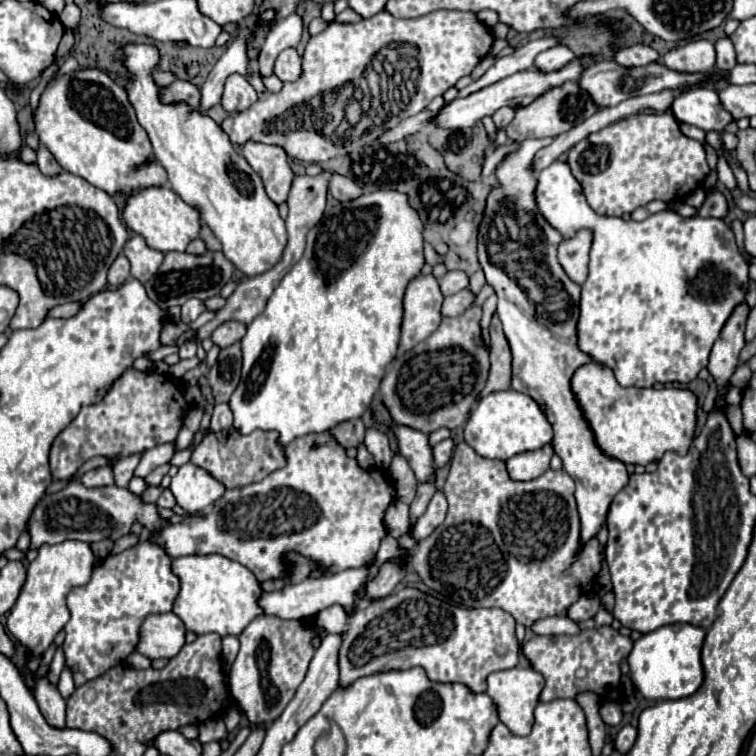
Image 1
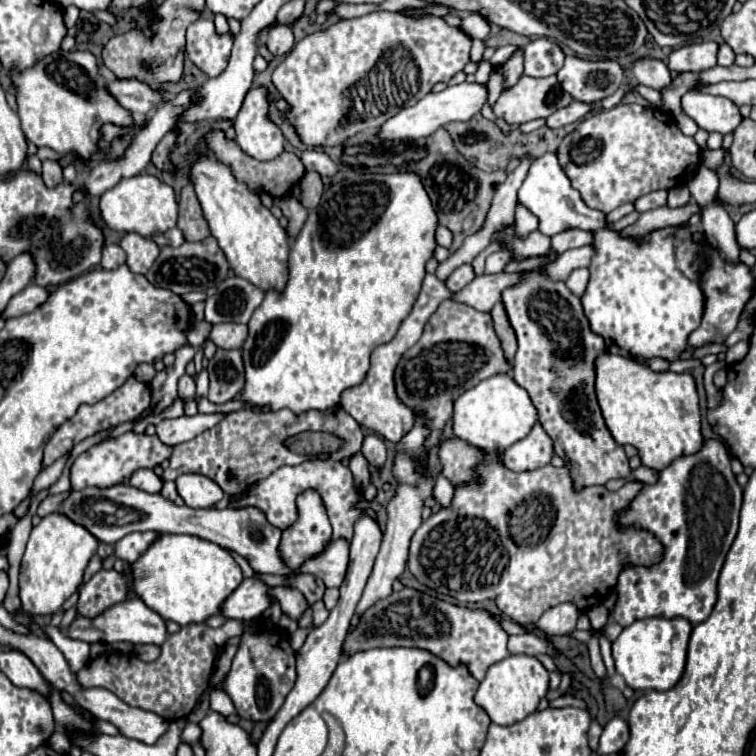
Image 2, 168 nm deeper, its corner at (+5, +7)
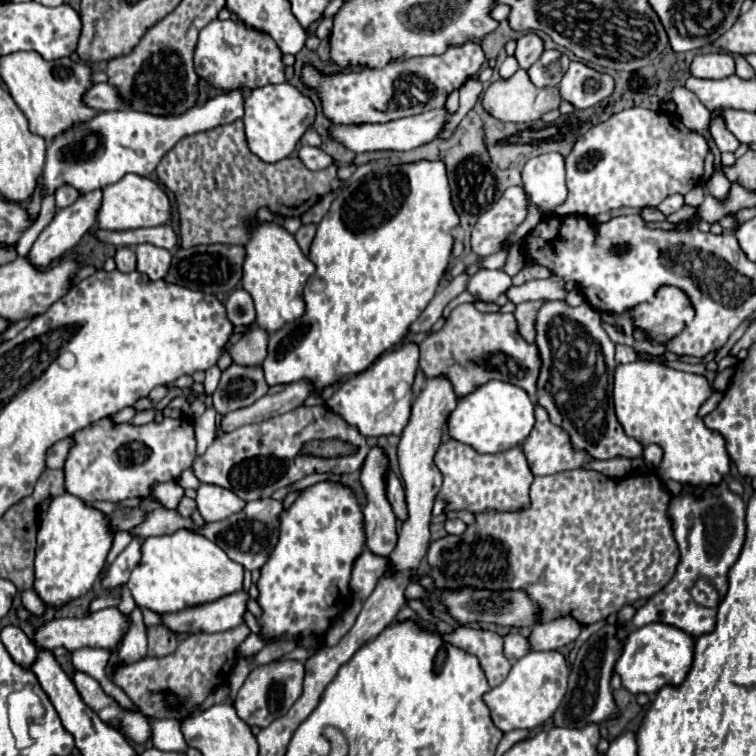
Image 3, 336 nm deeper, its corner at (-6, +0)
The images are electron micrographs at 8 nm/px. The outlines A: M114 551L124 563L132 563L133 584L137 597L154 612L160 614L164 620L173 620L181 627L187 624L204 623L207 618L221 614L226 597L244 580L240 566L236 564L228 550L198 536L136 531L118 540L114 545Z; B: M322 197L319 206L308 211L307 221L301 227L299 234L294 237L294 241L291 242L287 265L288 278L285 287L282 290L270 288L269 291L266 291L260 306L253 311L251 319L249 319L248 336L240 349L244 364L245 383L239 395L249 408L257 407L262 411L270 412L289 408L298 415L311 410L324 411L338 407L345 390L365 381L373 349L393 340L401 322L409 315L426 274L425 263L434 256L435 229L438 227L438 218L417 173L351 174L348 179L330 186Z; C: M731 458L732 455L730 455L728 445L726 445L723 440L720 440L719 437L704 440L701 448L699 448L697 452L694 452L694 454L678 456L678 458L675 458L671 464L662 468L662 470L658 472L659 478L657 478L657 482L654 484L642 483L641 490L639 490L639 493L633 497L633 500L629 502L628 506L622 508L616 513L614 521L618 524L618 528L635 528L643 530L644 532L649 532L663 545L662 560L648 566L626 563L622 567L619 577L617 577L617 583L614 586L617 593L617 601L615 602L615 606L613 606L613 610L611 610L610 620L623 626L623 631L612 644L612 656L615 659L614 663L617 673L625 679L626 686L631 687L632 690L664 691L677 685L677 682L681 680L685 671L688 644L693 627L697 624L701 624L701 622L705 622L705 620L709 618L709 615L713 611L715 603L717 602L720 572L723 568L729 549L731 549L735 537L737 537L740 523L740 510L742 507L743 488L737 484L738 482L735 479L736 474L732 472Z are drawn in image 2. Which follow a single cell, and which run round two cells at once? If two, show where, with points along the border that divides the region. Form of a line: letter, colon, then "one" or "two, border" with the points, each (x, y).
A: two, border (160, 534), (143, 553), (131, 562)
B: one
C: two, border (693, 626), (684, 617), (650, 616), (637, 619), (623, 627)

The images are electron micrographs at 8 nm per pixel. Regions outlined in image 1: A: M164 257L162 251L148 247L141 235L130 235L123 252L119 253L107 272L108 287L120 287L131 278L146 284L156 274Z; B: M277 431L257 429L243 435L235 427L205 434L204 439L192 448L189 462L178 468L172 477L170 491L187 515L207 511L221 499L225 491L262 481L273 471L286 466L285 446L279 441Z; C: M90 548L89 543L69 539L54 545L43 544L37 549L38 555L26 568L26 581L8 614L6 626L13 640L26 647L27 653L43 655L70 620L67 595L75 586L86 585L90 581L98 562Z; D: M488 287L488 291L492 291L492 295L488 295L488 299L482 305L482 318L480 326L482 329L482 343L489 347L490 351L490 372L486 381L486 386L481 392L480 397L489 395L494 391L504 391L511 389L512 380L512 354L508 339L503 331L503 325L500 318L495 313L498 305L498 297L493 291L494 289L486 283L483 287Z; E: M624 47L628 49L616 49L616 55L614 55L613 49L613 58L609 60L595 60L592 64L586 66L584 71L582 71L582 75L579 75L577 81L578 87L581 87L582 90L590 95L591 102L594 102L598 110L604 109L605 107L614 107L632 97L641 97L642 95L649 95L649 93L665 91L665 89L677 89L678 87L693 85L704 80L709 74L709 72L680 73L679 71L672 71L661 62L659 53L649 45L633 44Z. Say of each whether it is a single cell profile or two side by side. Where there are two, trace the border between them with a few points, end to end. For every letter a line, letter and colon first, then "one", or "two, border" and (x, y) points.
A: two, border (123, 252), (122, 254), (129, 262), (131, 277)
B: two, border (188, 462), (209, 472), (226, 490)
C: one
D: two, border (494, 312), (488, 327), (489, 347)
E: two, border (612, 58), (620, 64), (629, 67), (644, 66), (656, 61), (660, 62)

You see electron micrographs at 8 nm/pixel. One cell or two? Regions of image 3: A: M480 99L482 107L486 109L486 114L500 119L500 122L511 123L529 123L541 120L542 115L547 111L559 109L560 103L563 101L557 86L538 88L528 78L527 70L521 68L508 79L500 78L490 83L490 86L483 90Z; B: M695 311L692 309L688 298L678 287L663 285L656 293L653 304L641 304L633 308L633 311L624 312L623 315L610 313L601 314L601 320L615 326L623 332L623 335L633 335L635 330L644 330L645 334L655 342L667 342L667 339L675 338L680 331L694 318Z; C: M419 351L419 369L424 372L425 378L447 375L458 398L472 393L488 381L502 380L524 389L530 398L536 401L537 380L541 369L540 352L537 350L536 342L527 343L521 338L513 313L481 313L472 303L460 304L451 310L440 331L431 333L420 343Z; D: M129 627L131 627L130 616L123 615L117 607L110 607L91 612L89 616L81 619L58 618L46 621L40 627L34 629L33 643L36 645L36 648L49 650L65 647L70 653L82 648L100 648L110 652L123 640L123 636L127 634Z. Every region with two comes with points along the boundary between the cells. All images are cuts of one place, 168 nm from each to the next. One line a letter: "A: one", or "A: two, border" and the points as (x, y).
A: one
B: one
C: one
D: one

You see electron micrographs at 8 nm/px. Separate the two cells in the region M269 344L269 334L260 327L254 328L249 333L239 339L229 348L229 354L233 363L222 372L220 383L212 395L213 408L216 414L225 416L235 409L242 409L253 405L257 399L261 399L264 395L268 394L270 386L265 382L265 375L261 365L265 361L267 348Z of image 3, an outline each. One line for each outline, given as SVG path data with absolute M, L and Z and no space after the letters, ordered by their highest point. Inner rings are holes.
M260 327L254 328L229 348L229 354L236 365L260 367L267 354L269 334Z
M233 362L221 375L220 383L212 395L213 408L221 416L253 405L270 389L261 366L242 367Z

